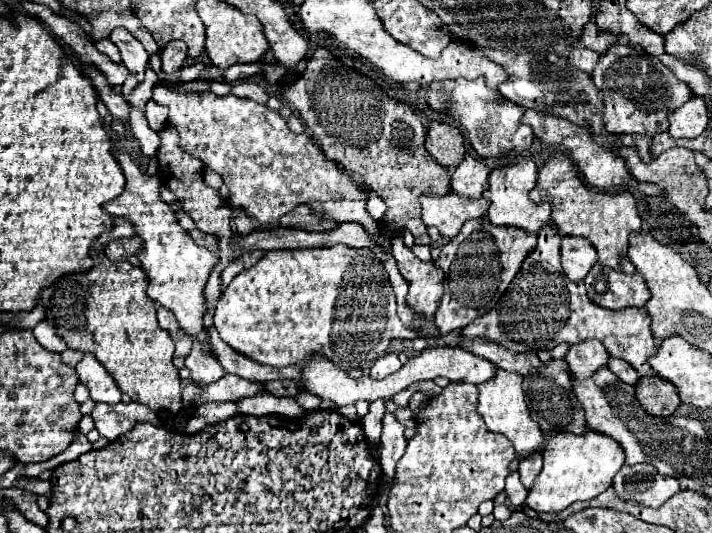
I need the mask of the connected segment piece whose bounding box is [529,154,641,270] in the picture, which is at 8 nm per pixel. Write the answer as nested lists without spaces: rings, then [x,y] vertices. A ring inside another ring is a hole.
[[[555,154],[539,170],[537,186],[529,198],[533,198],[533,202],[549,202],[551,218],[563,234],[587,238],[595,246],[599,254],[599,262],[603,266],[621,270],[619,260],[627,256],[629,234],[641,230],[641,218],[635,208],[635,198],[629,192],[621,192],[621,194],[591,192],[577,176],[577,170],[573,168],[573,164],[563,154]]]

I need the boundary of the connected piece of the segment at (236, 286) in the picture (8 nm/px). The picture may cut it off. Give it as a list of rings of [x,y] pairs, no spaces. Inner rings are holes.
[[[345,244],[265,252],[253,268],[235,276],[231,286],[223,290],[215,306],[215,328],[225,344],[259,364],[283,368],[323,354],[345,372],[353,368],[371,368],[373,362],[385,354],[393,338],[417,338],[397,316],[395,292],[383,262],[371,250],[349,248]]]

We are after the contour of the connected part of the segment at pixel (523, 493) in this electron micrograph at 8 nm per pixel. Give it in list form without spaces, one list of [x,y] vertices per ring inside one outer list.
[[[511,472],[506,478],[505,484],[505,492],[507,493],[512,505],[523,505],[528,495],[528,490],[521,483],[519,473]]]

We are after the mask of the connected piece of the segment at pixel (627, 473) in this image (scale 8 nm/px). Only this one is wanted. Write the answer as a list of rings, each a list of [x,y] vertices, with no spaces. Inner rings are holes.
[[[623,466],[613,480],[613,488],[621,500],[633,500],[651,508],[665,504],[675,492],[679,492],[679,482],[671,476],[659,476],[653,470],[643,474],[645,478],[635,478],[631,466]]]

